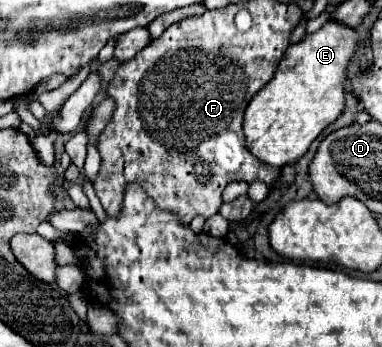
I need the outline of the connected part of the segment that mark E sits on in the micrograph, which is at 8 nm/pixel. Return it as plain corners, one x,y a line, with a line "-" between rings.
329,20
321,30
285,50
273,80
253,96
245,112
243,132
255,158
275,168
295,164
309,150
311,142
341,116
345,106
345,70
355,46
355,30

